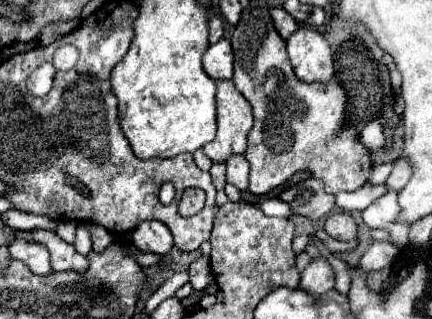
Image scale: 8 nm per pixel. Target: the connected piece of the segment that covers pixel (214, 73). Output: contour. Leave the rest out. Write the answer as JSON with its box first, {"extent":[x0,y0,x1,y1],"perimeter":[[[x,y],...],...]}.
{"extent":[202,39,232,79],"perimeter":[[[220,39],[218,43],[210,45],[202,59],[204,71],[212,79],[232,79],[232,47],[228,39]]]}

